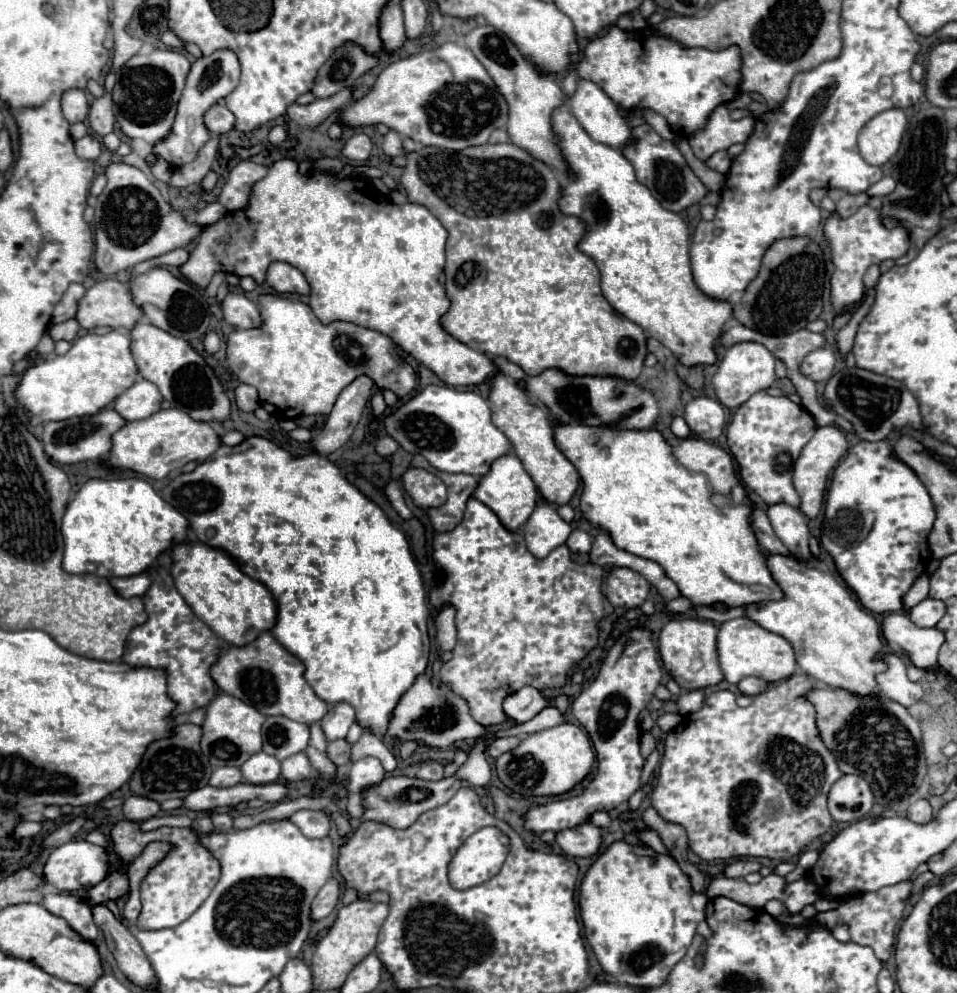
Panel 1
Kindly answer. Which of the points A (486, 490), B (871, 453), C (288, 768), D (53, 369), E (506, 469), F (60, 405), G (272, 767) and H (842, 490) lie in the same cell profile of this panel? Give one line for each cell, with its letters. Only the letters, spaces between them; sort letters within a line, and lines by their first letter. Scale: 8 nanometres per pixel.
A E
B H
C
D F
G

